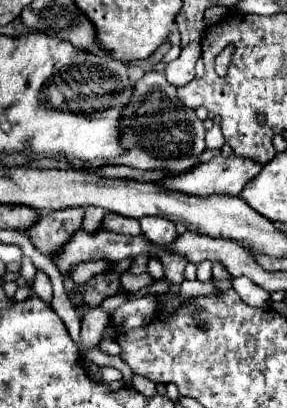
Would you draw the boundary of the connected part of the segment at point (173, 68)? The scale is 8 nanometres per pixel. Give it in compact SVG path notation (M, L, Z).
M192 43L192 45L184 47L180 57L166 65L164 73L166 73L168 83L172 83L174 87L184 87L186 83L190 83L194 79L194 65L196 65L200 53L202 53L200 43Z

